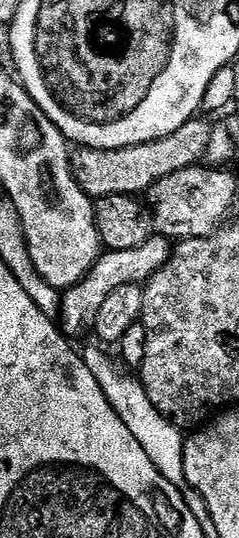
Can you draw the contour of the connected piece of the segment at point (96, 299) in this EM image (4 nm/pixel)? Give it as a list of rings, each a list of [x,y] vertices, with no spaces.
[[[155,234],[141,248],[106,251],[93,267],[93,271],[64,293],[65,304],[70,314],[77,316],[78,322],[83,327],[92,329],[99,315],[106,308],[106,304],[112,301],[122,289],[129,285],[144,285],[166,268],[175,255],[174,249],[169,249],[169,244],[171,244],[170,237]]]

